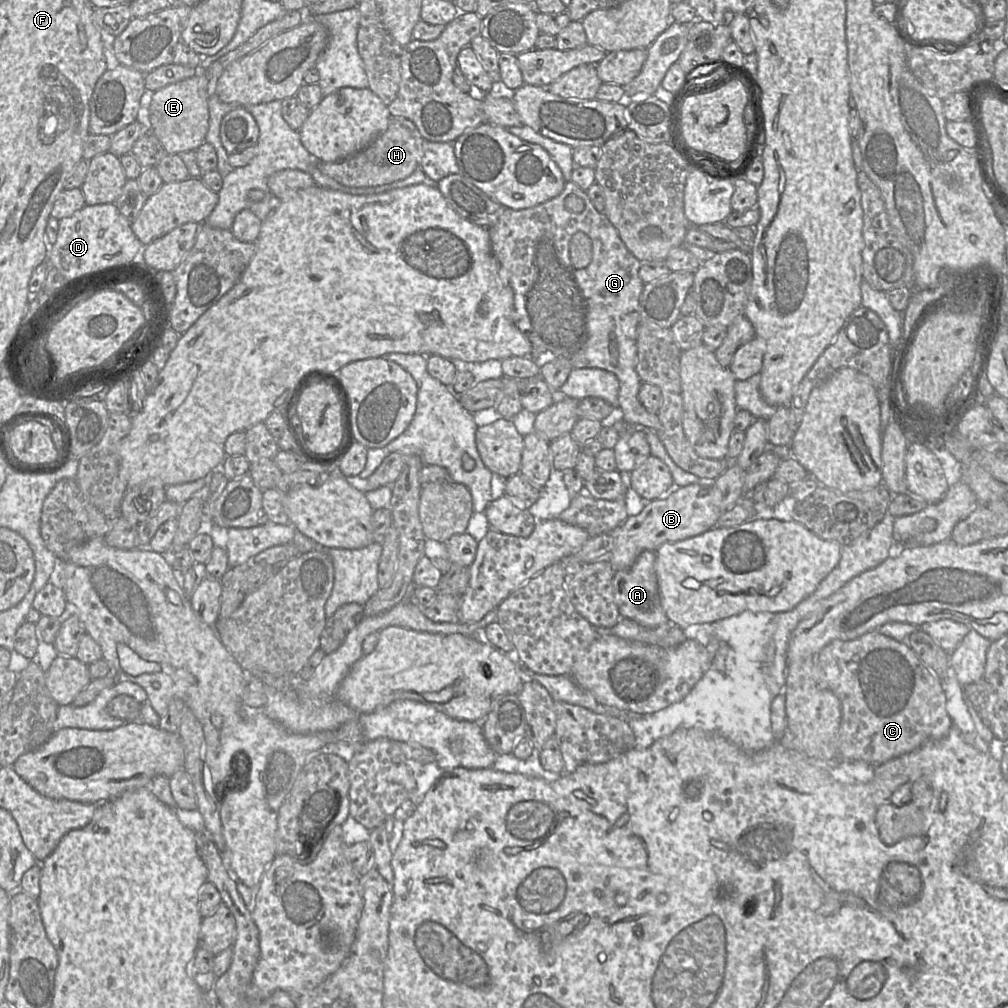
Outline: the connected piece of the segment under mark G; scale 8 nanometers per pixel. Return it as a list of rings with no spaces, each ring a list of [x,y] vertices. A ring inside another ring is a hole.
[[[568,181],[560,195],[542,204],[521,210],[502,209],[497,223],[488,232],[492,253],[514,292],[513,321],[532,345],[530,357],[539,364],[545,358],[561,356],[568,359],[574,368],[600,368],[614,373],[619,381],[620,419],[630,427],[650,428],[658,432],[661,422],[657,414],[648,412],[638,398],[642,383],[636,372],[639,300],[645,285],[639,277],[642,263],[627,249],[607,216],[594,207],[586,191]],[[572,194],[585,203],[580,213],[565,207],[565,199]],[[577,232],[590,237],[593,250],[590,264],[581,269],[574,268],[570,260],[570,241]]]

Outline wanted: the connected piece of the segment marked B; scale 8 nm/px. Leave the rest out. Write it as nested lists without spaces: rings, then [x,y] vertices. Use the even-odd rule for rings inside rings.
[[[715,482],[713,486],[702,486],[698,483],[690,484],[688,486],[680,487],[676,492],[668,496],[667,498],[659,498],[655,499],[652,501],[649,501],[648,504],[643,508],[643,510],[636,516],[628,516],[628,518],[617,528],[615,528],[610,534],[613,537],[614,540],[614,547],[609,555],[609,562],[612,565],[612,568],[615,572],[620,571],[620,570],[626,570],[630,568],[634,562],[636,561],[637,557],[645,550],[650,550],[650,551],[656,551],[659,546],[661,546],[664,543],[670,543],[670,542],[677,542],[681,540],[685,540],[694,536],[698,536],[713,527],[716,526],[718,519],[720,516],[723,514],[724,511],[721,510],[720,508],[720,493],[718,490],[715,488]]]

